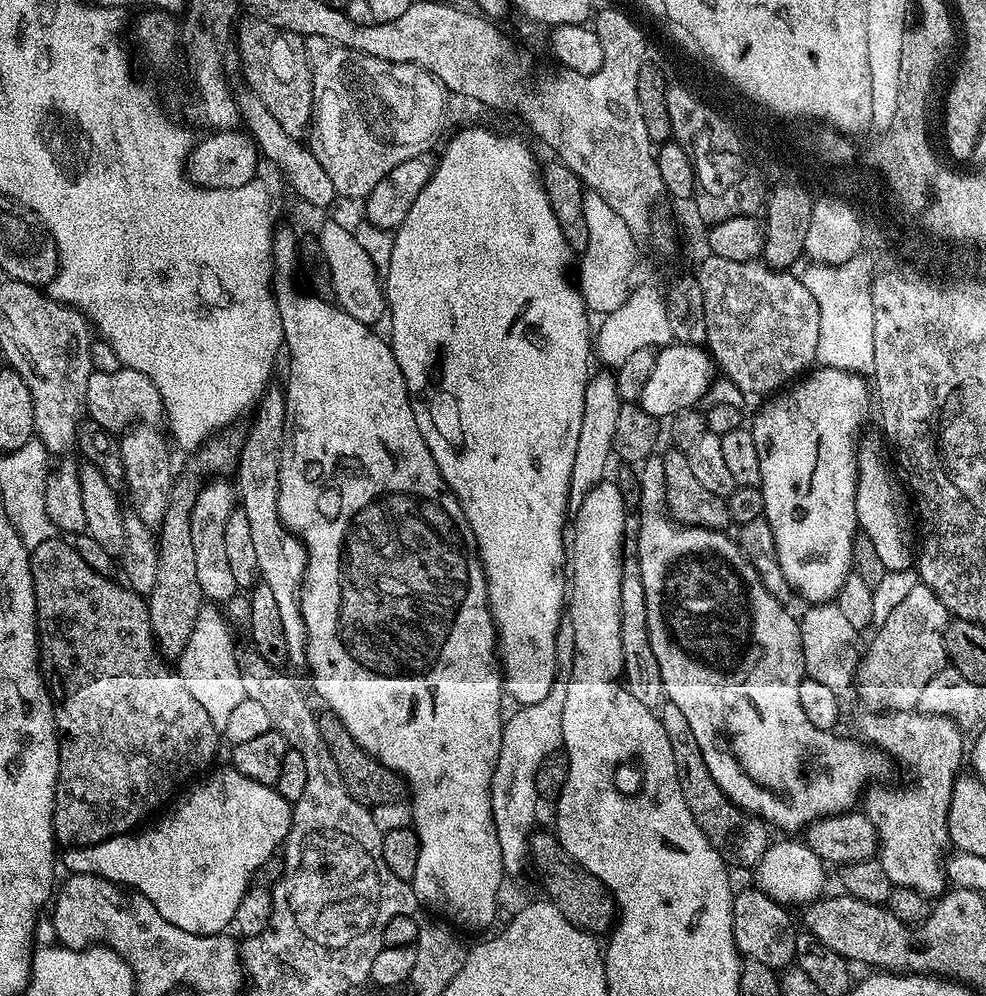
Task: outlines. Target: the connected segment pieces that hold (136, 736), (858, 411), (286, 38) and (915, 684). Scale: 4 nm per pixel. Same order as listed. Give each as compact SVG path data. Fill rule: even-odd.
M53 538L42 542L42 546L31 549L30 552L30 570L32 571L32 581L34 582L34 598L36 599L36 635L38 637L38 643L40 646L40 671L44 677L44 683L48 686L48 692L52 695L52 711L56 713L56 735L60 738L60 761L58 762L58 778L56 779L56 805L54 806L54 814L52 815L52 834L56 838L57 845L64 848L85 848L91 844L97 844L102 842L106 838L111 836L122 836L131 833L139 820L144 820L176 787L179 786L183 780L191 781L199 768L207 769L212 759L216 756L216 747L222 744L221 733L214 726L214 722L210 722L210 714L206 714L206 709L198 703L198 698L194 698L194 694L190 694L190 686L186 686L186 682L180 677L179 671L168 669L169 661L162 655L160 649L157 647L157 639L154 637L151 628L150 614L148 613L147 599L139 592L133 592L131 588L125 586L123 583L115 584L117 581L111 576L103 576L98 574L94 570L90 570L90 566L86 566L86 561L78 555L78 550L68 541L68 544L64 538Z
M817 367L809 371L803 378L797 379L791 386L775 393L760 408L760 413L750 420L750 431L754 442L758 446L758 458L762 466L760 475L759 490L764 499L764 519L770 522L770 530L774 530L774 546L778 554L778 566L782 566L782 574L786 574L786 582L796 591L797 597L801 601L806 600L809 605L826 604L835 601L838 590L842 590L842 582L852 570L852 559L850 550L852 549L852 538L857 531L856 522L856 453L858 451L858 439L856 434L860 430L864 419L868 416L868 396L870 400L870 384L863 375L858 372L851 372L846 369L834 369L827 367Z
M259 18L241 19L234 32L235 47L240 47L240 64L244 67L247 87L274 114L286 134L297 138L309 135L312 123L312 75L308 55L304 49L305 37L295 36L285 28L274 26Z
M917 583L905 600L875 629L876 637L863 649L856 668L854 688L872 710L905 712L919 705L922 690L938 670L946 667L948 655L944 631L950 613L925 584Z

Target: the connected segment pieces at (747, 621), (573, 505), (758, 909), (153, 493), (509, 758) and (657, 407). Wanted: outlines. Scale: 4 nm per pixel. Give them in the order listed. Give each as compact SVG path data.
M653 454L639 465L640 470L640 533L636 536L636 552L634 558L642 574L642 591L646 594L646 630L650 636L650 650L654 650L654 662L658 662L658 670L662 674L662 686L665 697L678 710L682 710L686 722L690 722L690 730L694 734L694 742L706 762L706 770L714 778L714 782L728 797L751 816L759 816L765 824L773 829L781 828L781 833L796 834L796 831L807 829L809 824L824 816L834 816L837 812L846 812L857 807L862 796L862 789L884 768L885 757L877 749L867 743L855 744L852 740L843 740L836 736L835 731L818 730L806 719L802 706L798 703L798 686L806 679L803 666L802 638L797 617L789 609L783 608L762 586L762 578L758 578L758 570L742 554L739 543L727 535L727 531L719 528L699 528L693 524L680 524L669 517L664 503L666 502L666 470L664 457Z
M602 370L589 375L586 386L586 398L582 406L582 426L578 433L578 447L574 449L574 466L570 470L570 490L568 491L568 512L575 514L582 506L582 498L594 490L596 484L605 479L608 459L613 459L612 443L614 428L617 425L618 412L622 403L616 389L616 378L611 371Z
M755 886L735 893L732 898L732 929L734 942L741 957L762 962L774 970L783 970L796 959L798 929L792 925L792 916L787 907L772 900Z
M137 422L137 423L133 424L133 425L131 425L131 427L129 427L129 428L127 429L127 431L125 431L125 432L123 433L123 435L121 435L121 436L119 437L119 444L120 444L121 456L122 456L122 465L125 466L124 486L126 487L126 491L128 490L128 498L129 498L129 500L132 502L132 504L130 504L131 511L136 512L136 513L138 514L138 518L142 518L142 522L146 522L146 526L147 526L148 528L150 528L150 529L153 529L153 530L159 529L160 523L162 522L162 518L166 518L166 510L168 509L168 495L170 494L170 490L172 489L172 481L173 481L173 479L174 479L174 471L172 472L172 452L173 452L173 449L170 447L169 441L166 439L166 436L165 436L165 440L166 440L166 441L164 441L164 436L163 436L162 433L159 432L160 430L161 430L161 429L160 429L159 427L153 426L153 425L151 425L151 424L145 424L145 423L143 423L143 422Z
M558 678L553 682L550 694L542 702L519 705L516 713L505 719L502 742L492 775L492 817L496 831L524 832L528 834L536 824L536 775L547 756L555 756L561 751L562 710L566 707L567 679Z
M681 344L661 347L656 352L654 370L650 370L650 378L646 386L642 386L639 406L657 418L671 418L677 412L691 409L700 398L707 397L709 389L713 387L712 370L714 361L707 351L698 344Z

